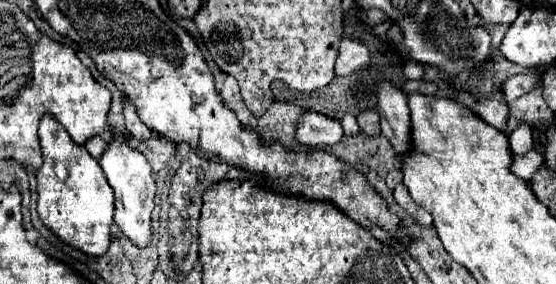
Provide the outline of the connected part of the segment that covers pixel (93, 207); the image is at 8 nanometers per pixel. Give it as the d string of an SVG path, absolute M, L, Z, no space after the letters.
M51 115L41 119L39 141L43 151L43 167L37 173L37 213L41 223L69 247L89 257L101 257L111 243L113 189L109 189L99 163L85 147L73 143L69 133Z

